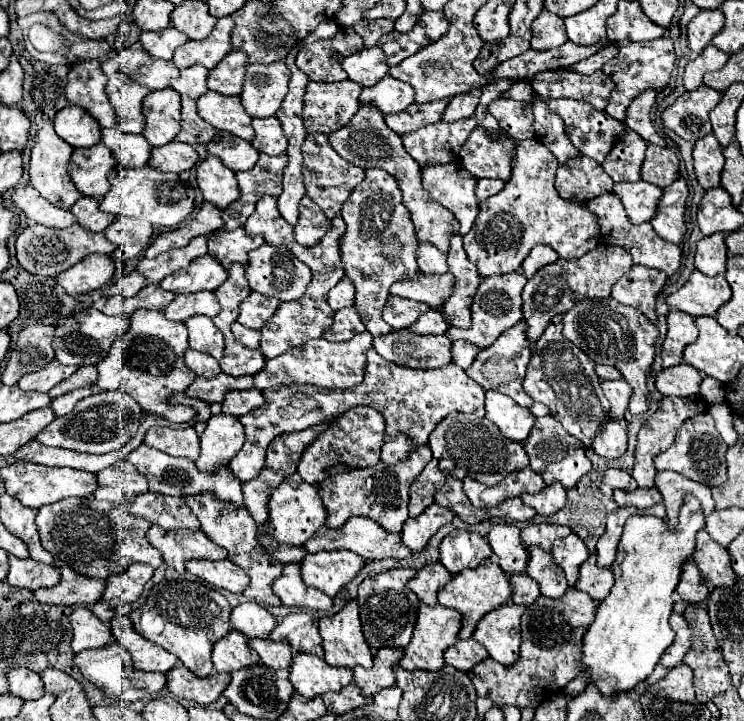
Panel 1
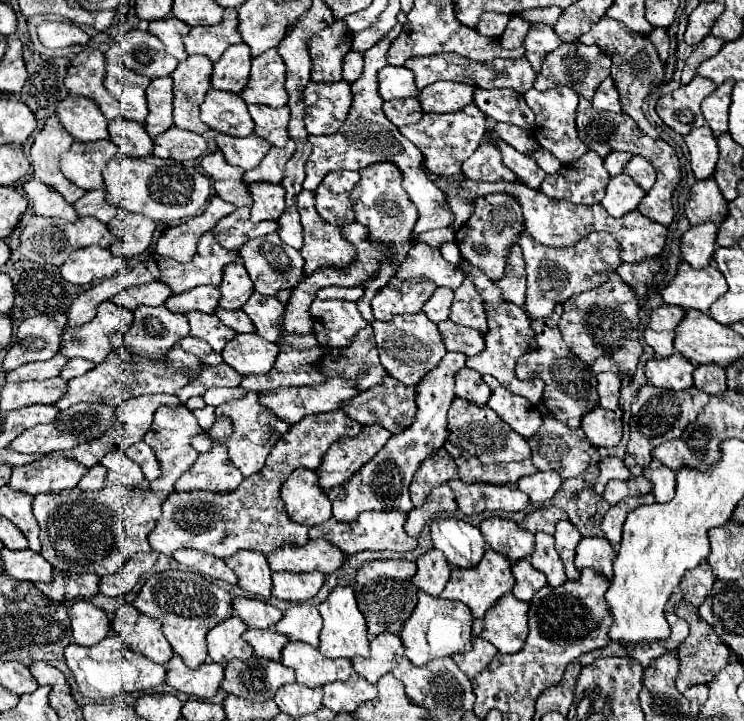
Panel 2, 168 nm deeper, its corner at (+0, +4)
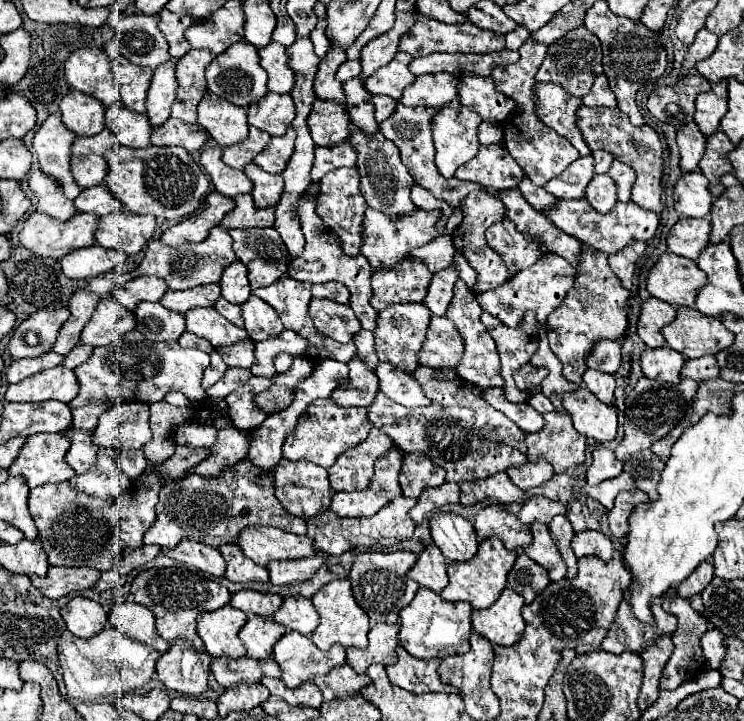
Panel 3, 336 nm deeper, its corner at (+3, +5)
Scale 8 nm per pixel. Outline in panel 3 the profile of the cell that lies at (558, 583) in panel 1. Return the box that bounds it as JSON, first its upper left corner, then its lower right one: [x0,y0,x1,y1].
[525,522,567,582]

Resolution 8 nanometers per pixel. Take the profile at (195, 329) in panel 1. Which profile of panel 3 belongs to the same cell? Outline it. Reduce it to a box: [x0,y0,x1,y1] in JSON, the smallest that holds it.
[185,308,249,348]

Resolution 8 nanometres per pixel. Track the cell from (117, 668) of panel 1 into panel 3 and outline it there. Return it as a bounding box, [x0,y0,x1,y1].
[57,626,159,702]

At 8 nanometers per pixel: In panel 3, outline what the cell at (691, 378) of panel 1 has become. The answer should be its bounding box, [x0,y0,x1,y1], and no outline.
[641,346,685,384]

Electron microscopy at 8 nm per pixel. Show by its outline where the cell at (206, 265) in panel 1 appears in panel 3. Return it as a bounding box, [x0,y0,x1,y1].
[137,226,237,290]

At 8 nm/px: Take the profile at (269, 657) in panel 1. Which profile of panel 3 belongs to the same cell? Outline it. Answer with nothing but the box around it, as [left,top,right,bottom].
[239,616,285,660]

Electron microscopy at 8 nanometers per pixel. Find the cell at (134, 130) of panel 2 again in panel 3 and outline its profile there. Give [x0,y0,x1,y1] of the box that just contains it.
[105,104,151,148]

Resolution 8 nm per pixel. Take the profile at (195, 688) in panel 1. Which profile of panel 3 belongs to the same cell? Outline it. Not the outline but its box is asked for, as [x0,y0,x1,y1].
[155,638,211,696]

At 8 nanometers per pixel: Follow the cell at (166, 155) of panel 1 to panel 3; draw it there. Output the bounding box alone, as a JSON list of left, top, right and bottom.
[151,118,207,152]

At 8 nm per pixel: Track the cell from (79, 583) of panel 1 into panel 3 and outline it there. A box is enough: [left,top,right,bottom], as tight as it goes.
[31,566,99,598]

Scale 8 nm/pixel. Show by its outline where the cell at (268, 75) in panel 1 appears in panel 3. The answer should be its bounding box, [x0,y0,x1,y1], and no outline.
[259,42,295,94]

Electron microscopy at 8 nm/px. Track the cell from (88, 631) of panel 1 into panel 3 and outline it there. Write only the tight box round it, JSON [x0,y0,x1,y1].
[61,596,107,638]

